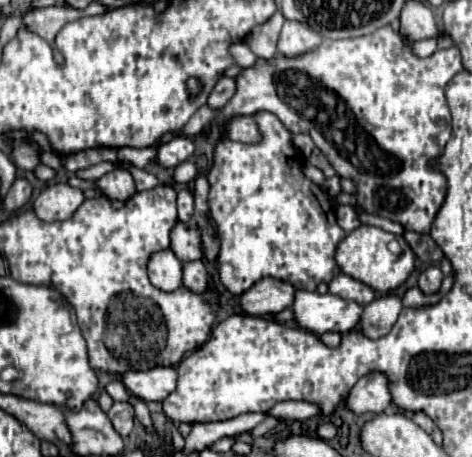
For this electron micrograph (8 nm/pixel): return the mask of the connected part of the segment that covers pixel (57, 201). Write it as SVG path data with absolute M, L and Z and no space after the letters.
M54 183L36 197L34 213L42 221L64 221L74 215L82 201L84 195L80 189L74 189L68 183Z

